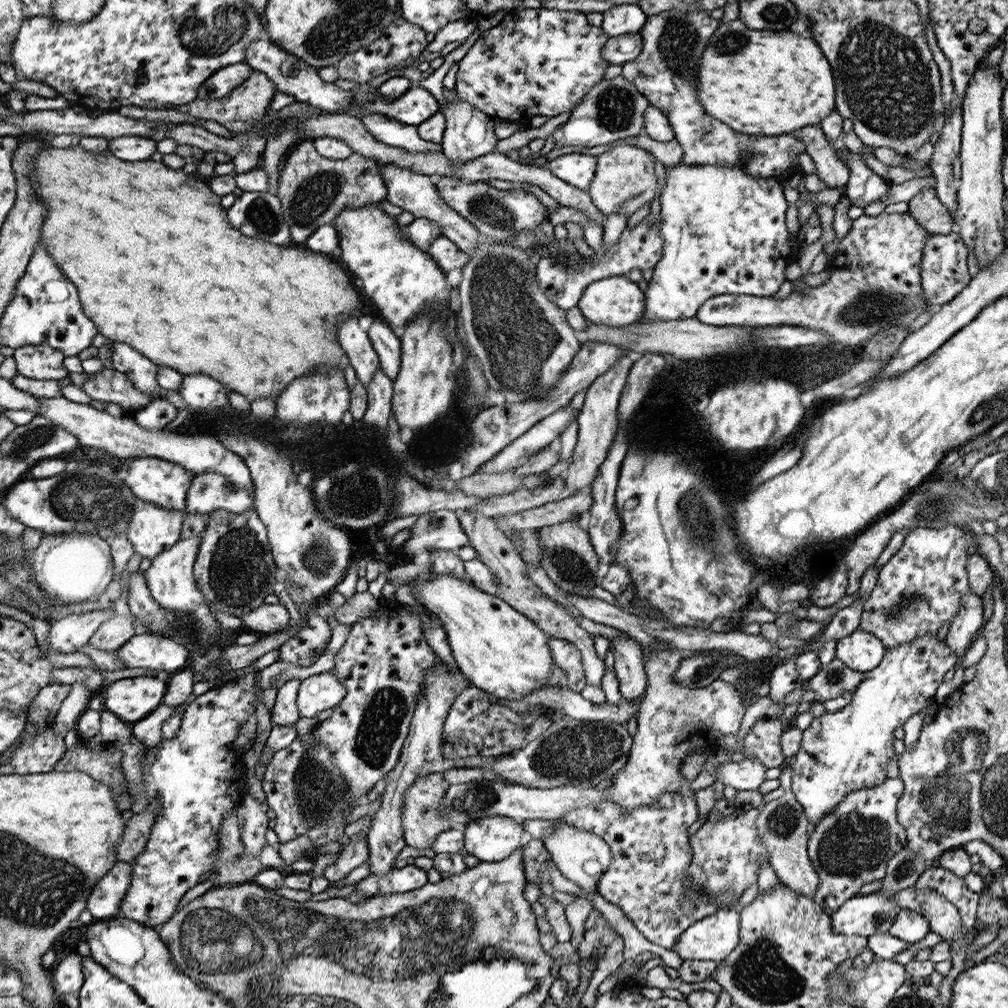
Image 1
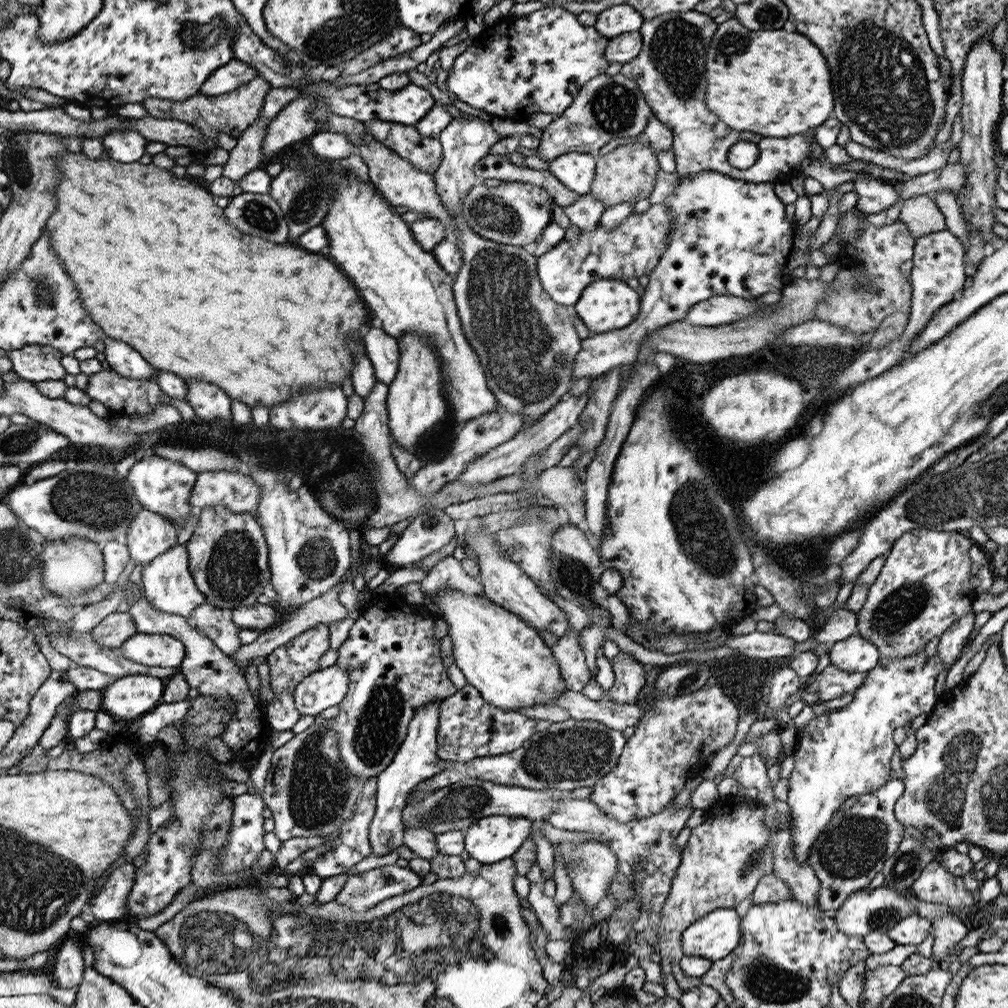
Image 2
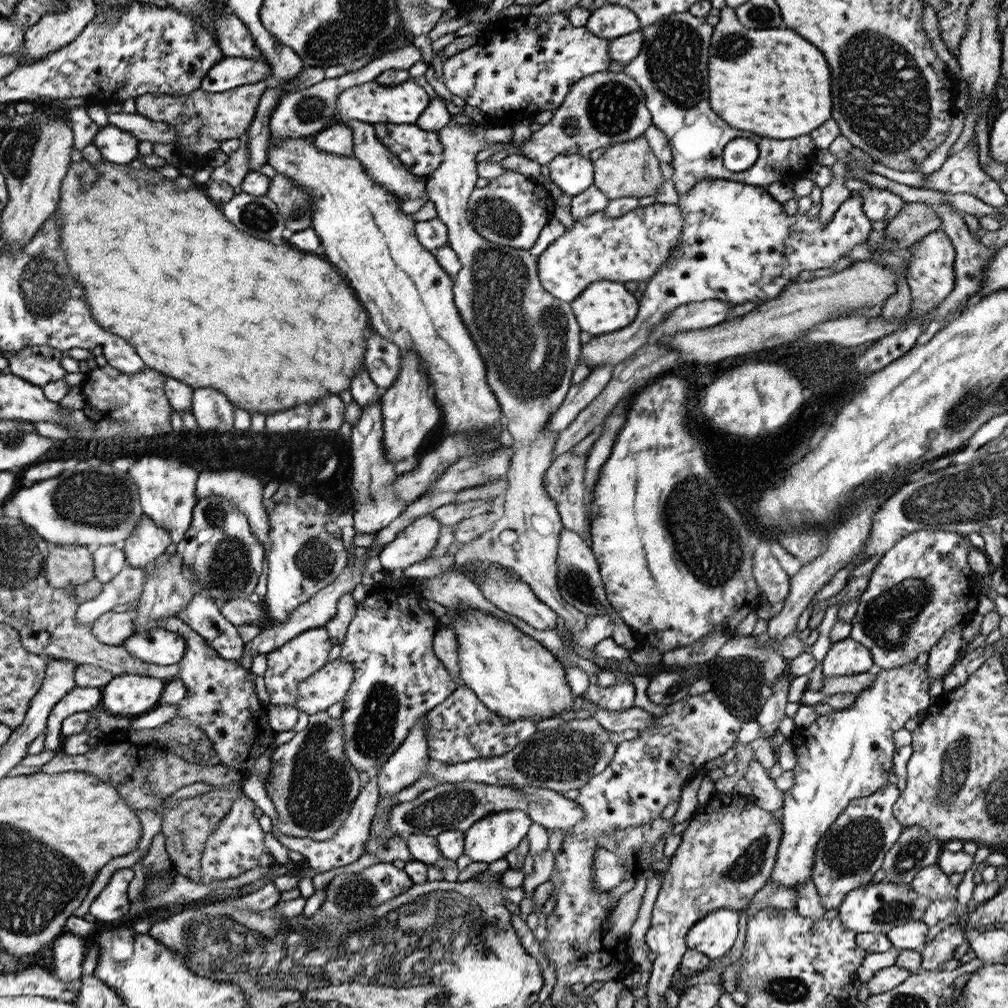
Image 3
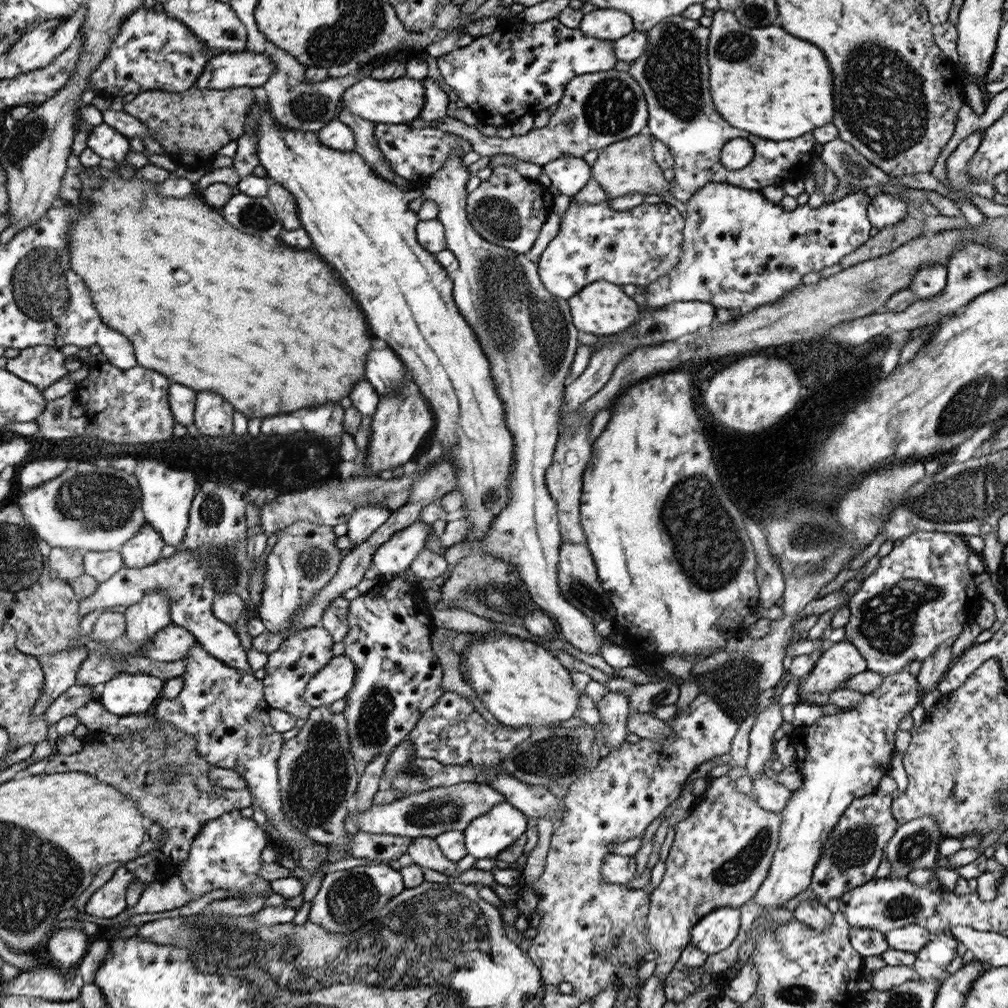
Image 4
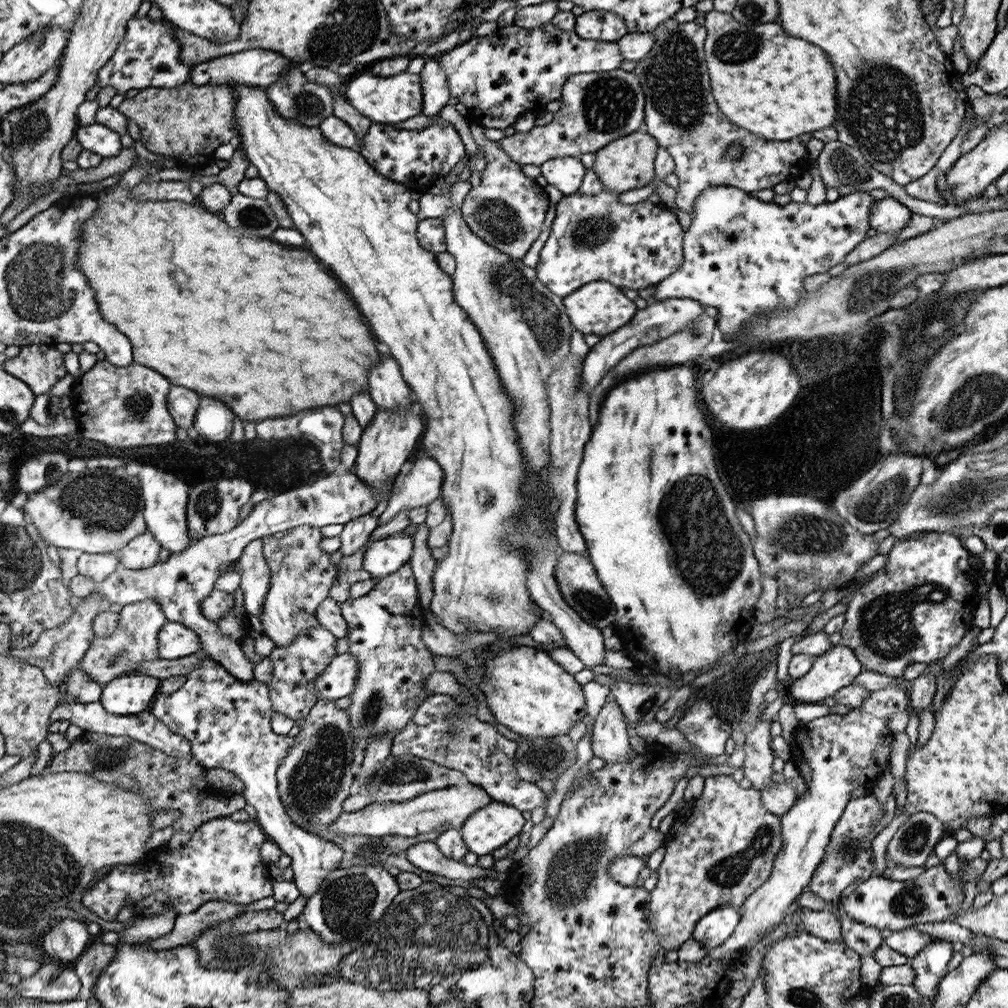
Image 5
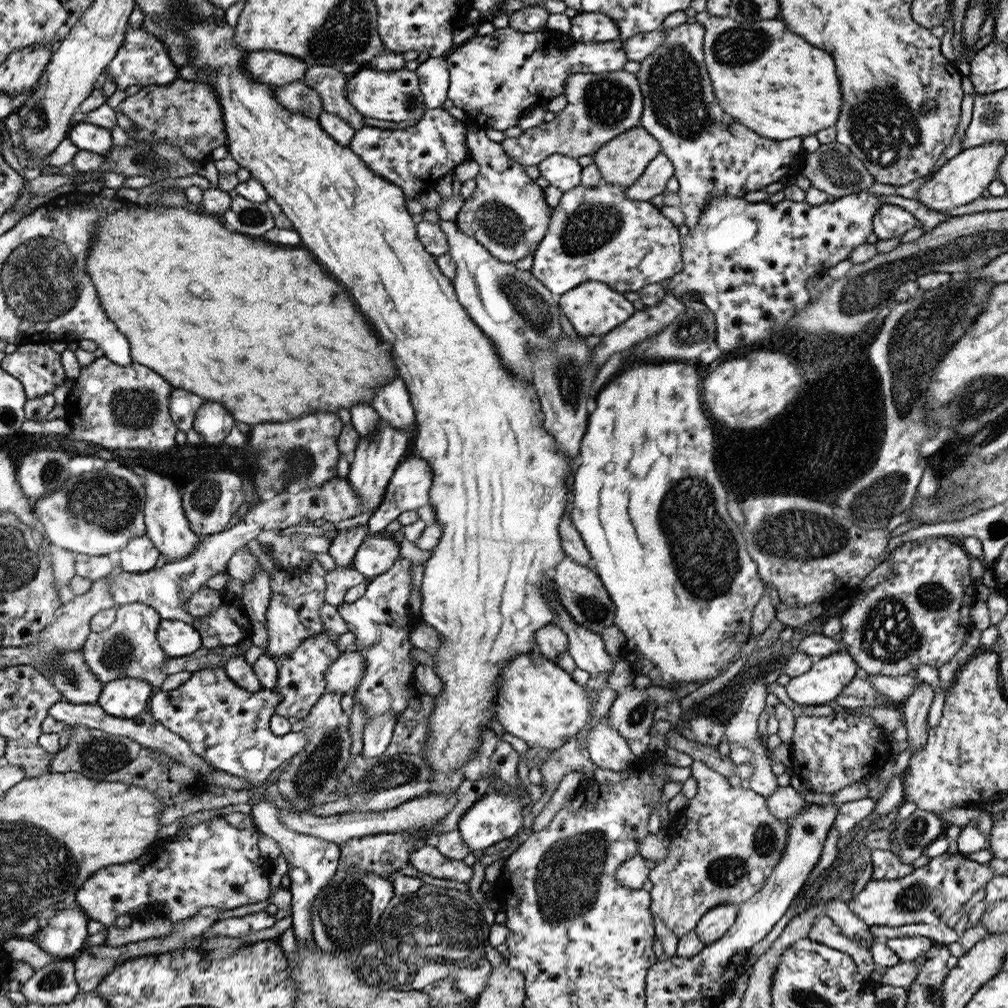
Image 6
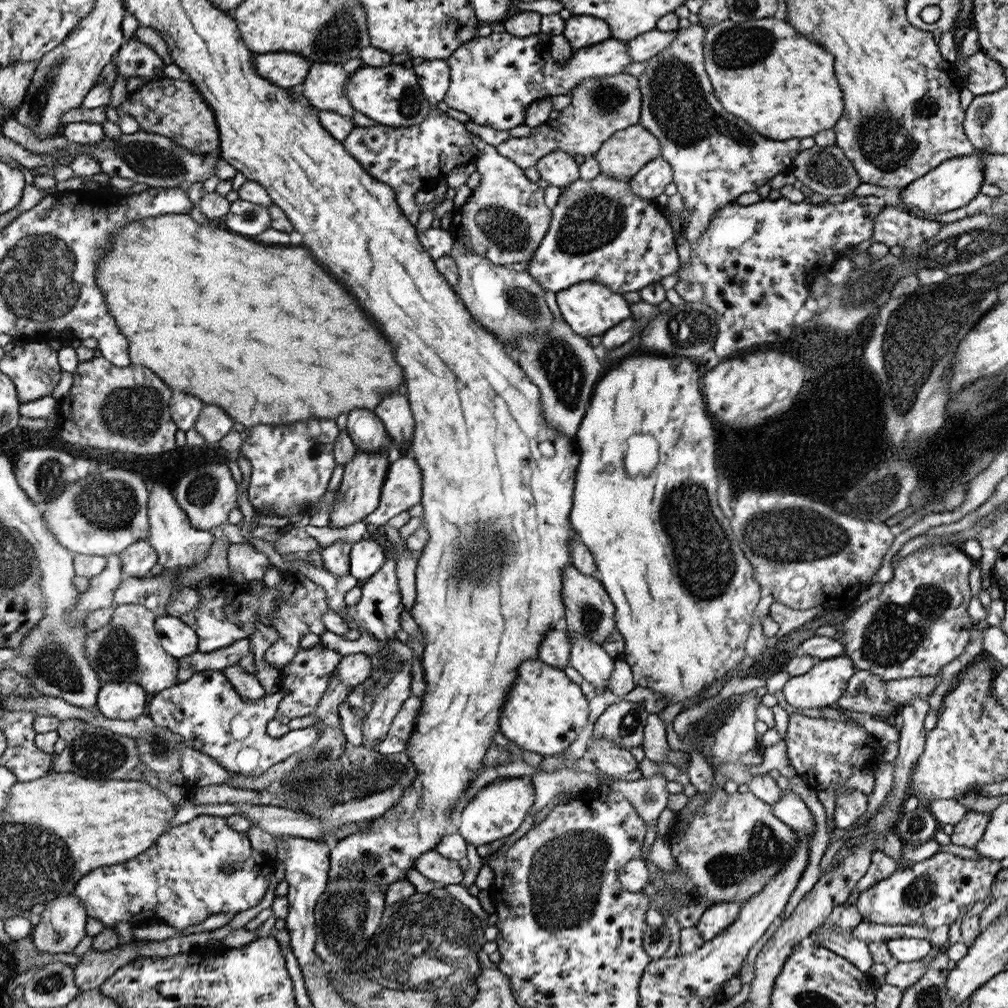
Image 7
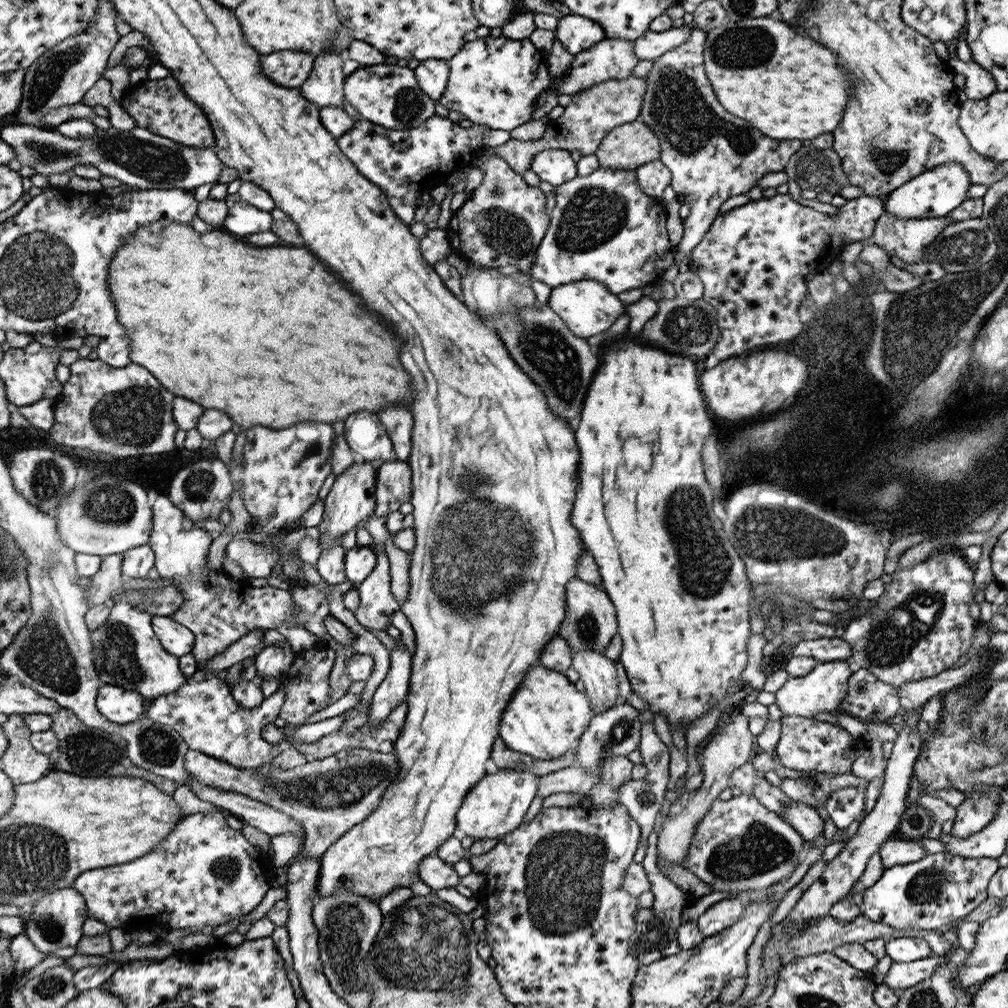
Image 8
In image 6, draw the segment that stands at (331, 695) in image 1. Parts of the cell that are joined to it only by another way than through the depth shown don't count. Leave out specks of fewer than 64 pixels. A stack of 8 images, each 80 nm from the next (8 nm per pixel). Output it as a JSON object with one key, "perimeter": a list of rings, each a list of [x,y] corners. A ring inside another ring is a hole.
{"perimeter":[[[344,651],[328,669],[324,682],[326,692],[349,694],[357,690],[364,677],[365,660],[360,651]]]}

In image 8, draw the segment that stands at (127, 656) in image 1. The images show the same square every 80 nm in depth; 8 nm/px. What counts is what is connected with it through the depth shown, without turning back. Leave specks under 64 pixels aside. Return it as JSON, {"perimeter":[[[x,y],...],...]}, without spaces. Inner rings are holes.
{"perimeter":[[[154,616],[152,626],[164,650],[178,658],[190,654],[195,646],[195,633],[169,617]]]}

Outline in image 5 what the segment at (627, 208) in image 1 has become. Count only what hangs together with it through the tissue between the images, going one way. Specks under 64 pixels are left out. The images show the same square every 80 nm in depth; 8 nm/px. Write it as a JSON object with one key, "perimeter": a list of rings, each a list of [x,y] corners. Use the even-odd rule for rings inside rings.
{"perimeter":[[[644,128],[638,129],[635,133],[627,134],[626,137],[612,141],[603,149],[597,150],[593,169],[601,180],[603,188],[608,191],[616,192],[620,196],[630,190],[654,186],[654,193],[661,198],[661,204],[671,207],[675,204],[676,189],[671,188],[664,180],[659,180],[655,176],[654,163],[658,149],[657,140]]]}

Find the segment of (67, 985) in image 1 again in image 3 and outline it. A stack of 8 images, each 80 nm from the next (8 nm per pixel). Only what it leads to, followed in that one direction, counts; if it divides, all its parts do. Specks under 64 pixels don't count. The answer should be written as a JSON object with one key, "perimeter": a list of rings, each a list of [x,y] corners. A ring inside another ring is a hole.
{"perimeter":[[[69,932],[52,941],[54,957],[53,974],[64,982],[80,979],[83,974],[82,961],[86,954],[86,946],[81,935]]]}

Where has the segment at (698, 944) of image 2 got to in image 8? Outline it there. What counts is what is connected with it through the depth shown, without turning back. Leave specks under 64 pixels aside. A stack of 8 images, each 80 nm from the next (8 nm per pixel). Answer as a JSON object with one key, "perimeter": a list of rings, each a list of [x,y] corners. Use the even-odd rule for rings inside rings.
{"perimeter":[[[738,898],[723,899],[711,905],[697,920],[698,928],[704,937],[711,937],[742,918],[744,901]]]}

